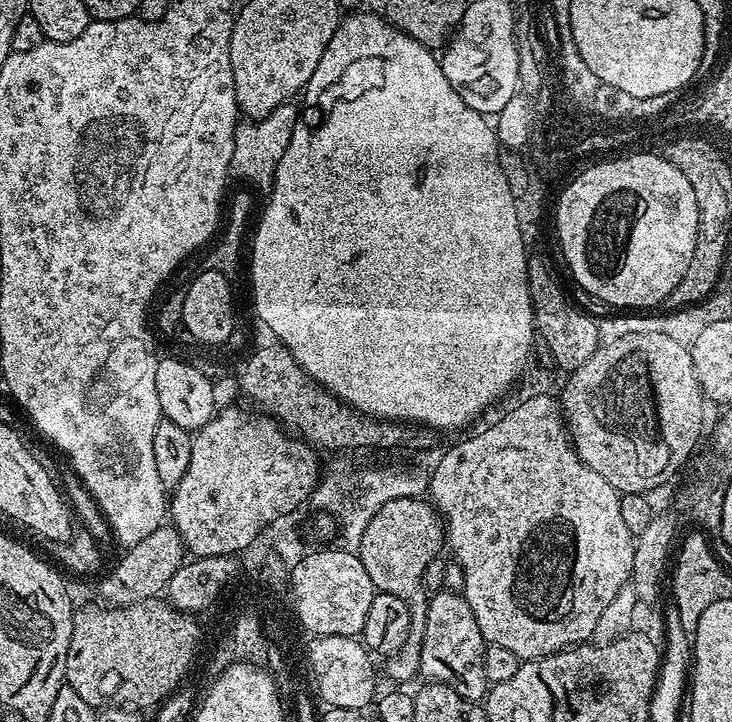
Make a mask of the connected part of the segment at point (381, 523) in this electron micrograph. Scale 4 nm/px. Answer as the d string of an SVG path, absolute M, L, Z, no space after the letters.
M406 497L382 506L370 519L358 545L362 566L366 566L366 574L370 574L370 582L376 584L377 592L402 598L412 615L406 642L387 657L388 672L396 680L417 679L420 671L422 638L426 634L426 610L430 599L424 587L424 571L441 555L440 547L443 549L445 544L444 518L439 511L427 499Z

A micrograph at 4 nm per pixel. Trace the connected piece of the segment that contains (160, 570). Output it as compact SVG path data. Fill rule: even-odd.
M161 526L125 552L128 553L113 566L112 573L100 584L100 596L104 599L101 601L105 605L124 608L127 604L157 599L167 589L170 578L174 578L174 570L178 570L186 560L184 543L178 530L171 526Z

